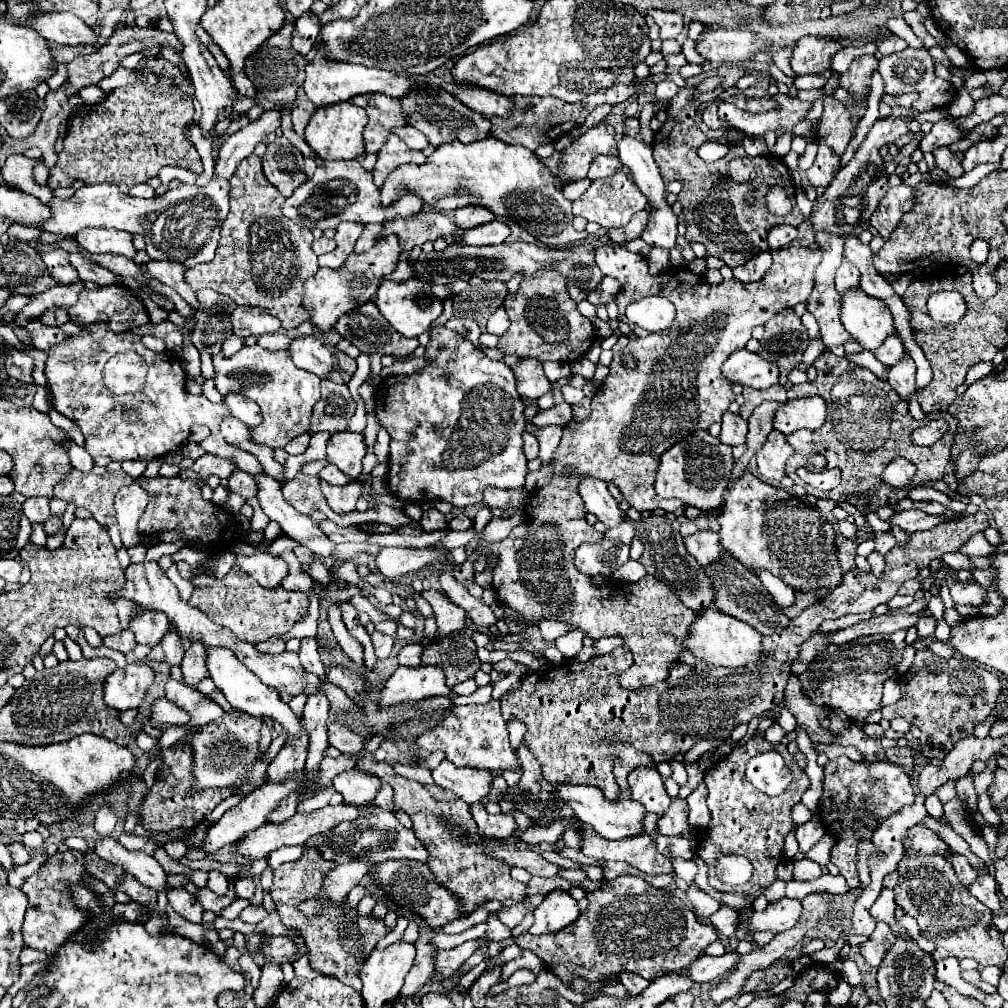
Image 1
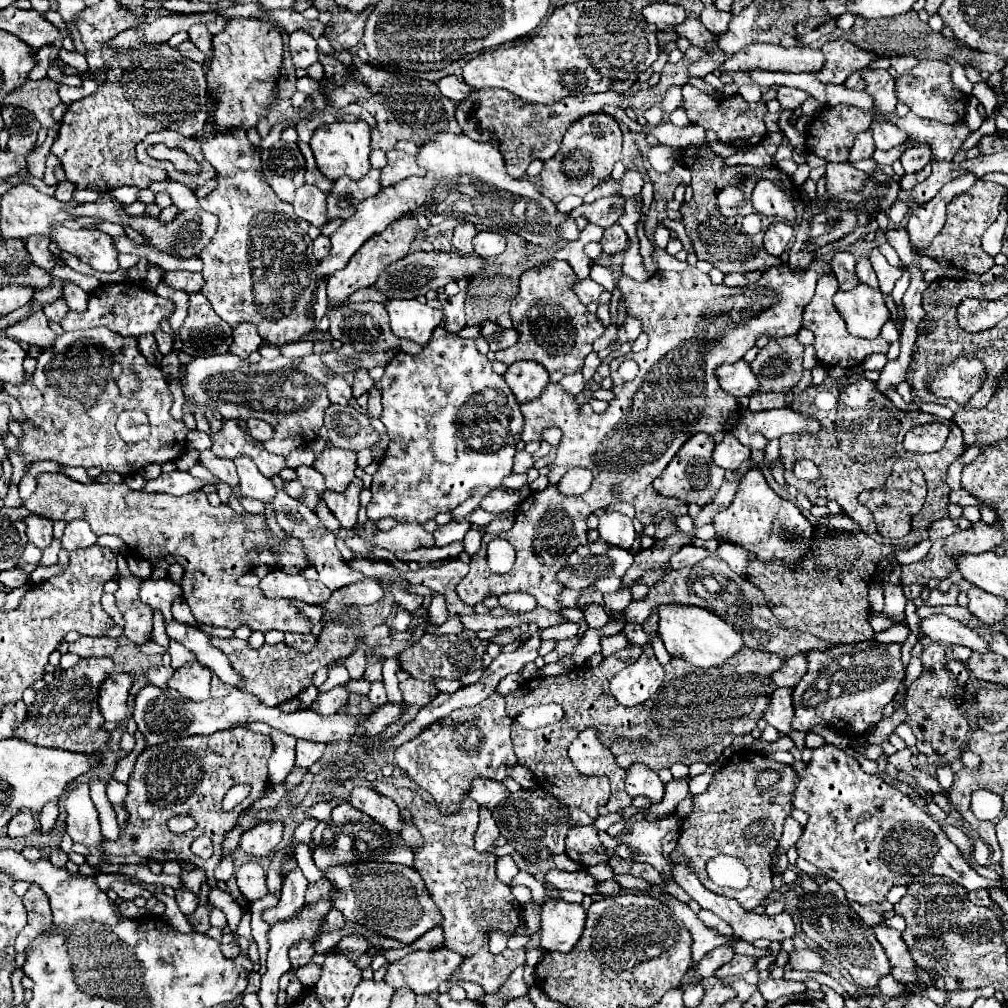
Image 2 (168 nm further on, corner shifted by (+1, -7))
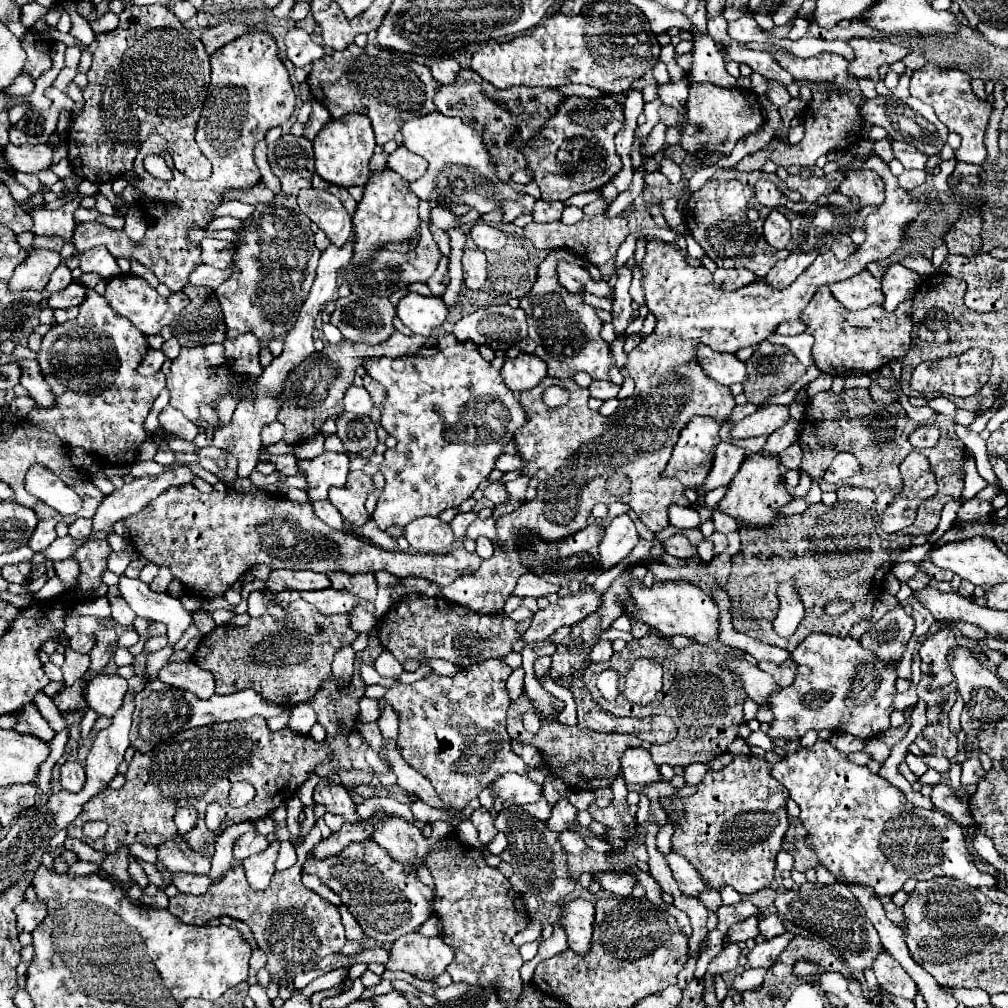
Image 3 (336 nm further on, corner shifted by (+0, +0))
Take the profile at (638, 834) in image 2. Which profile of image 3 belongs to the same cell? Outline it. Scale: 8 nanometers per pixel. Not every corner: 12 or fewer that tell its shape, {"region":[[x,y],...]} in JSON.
{"region":[[676,851],[664,855],[684,895],[708,889],[696,869]]}

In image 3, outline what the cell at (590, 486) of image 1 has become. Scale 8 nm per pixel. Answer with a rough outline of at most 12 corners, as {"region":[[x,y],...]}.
{"region":[[618,515],[606,527],[600,567],[620,563],[638,543],[636,525]]}

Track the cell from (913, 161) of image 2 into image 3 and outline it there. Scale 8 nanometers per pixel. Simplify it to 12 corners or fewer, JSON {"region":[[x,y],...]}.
{"region":[[892,141],[904,169],[924,169],[928,159],[914,145]]}

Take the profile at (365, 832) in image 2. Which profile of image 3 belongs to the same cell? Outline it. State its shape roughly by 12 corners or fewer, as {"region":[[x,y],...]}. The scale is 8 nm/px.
{"region":[[320,781],[314,801],[346,823],[362,823],[342,785]]}

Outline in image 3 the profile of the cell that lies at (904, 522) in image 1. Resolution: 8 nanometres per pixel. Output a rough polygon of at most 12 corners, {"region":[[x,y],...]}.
{"region":[[968,499],[958,521],[976,521],[994,513],[990,501]]}

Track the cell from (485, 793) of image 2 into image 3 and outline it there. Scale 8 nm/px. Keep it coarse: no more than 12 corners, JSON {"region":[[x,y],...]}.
{"region":[[504,773],[490,785],[494,809],[504,801],[526,805],[540,799],[542,787]]}

